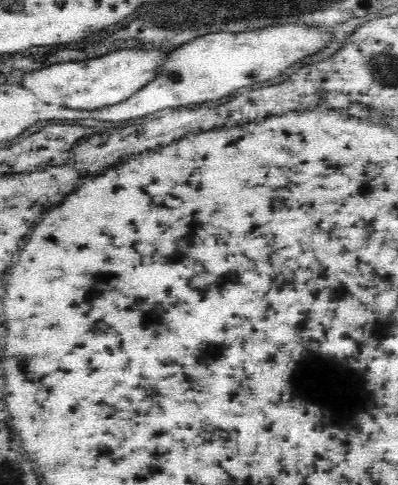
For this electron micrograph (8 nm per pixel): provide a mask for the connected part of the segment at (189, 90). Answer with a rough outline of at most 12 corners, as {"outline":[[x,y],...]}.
{"outline":[[336,26],[212,33],[90,119],[220,101],[318,53]]}

